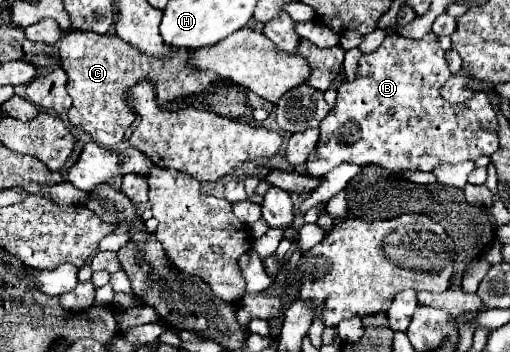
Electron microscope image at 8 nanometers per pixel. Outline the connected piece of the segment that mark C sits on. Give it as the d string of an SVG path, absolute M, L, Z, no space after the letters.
M74 28L68 30L58 44L58 56L62 60L60 66L68 74L68 94L72 96L72 108L68 110L70 124L88 132L94 142L112 148L122 142L126 130L134 122L134 112L128 106L126 90L138 82L152 82L156 88L156 100L160 104L208 92L212 84L224 82L224 78L214 76L214 72L190 68L190 52L194 50L178 48L178 52L174 52L170 58L146 56L116 34L96 34Z

